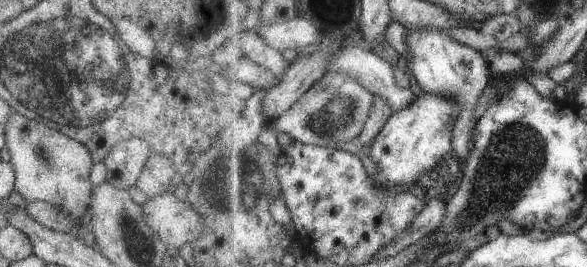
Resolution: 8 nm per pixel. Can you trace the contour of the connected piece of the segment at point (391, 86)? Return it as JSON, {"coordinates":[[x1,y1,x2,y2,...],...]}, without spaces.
{"coordinates":[[342,47,341,52,331,58,327,72,341,72,341,74,349,74,353,80,361,82,361,86,365,86,372,94,385,98,387,102,391,102,394,112,399,112,399,108,407,108,409,104,413,104,417,100,417,94,410,87,401,88,395,80,395,62,388,58,382,51,362,50,361,47]]}

